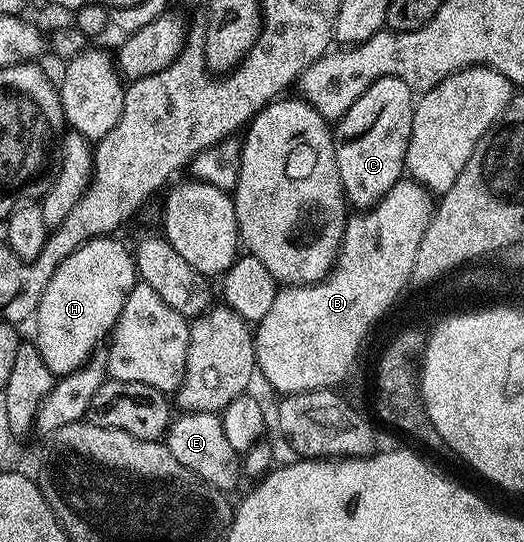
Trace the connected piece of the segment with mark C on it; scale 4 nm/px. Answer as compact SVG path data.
M380 77L337 120L332 131L336 169L340 169L340 181L351 208L375 207L403 178L415 102L416 92L403 79Z

